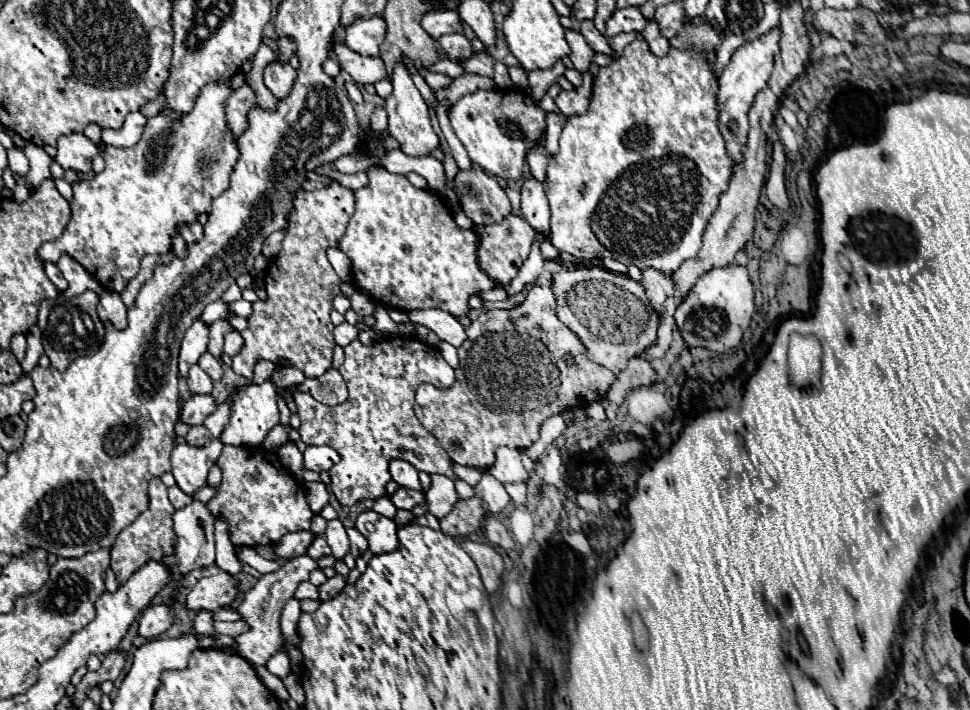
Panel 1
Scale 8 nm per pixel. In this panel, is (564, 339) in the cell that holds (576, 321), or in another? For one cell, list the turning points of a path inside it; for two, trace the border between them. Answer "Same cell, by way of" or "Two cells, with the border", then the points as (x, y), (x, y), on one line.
Two cells, with the border (556, 303), (556, 312), (559, 319), (573, 333), (576, 333), (576, 336), (579, 336), (579, 339), (584, 343), (584, 348), (587, 348), (588, 354)

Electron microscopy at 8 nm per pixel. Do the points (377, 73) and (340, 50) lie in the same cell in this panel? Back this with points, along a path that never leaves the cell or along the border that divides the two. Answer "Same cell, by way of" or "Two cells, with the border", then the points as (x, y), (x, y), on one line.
Same cell, by way of (357, 68), (354, 56)

